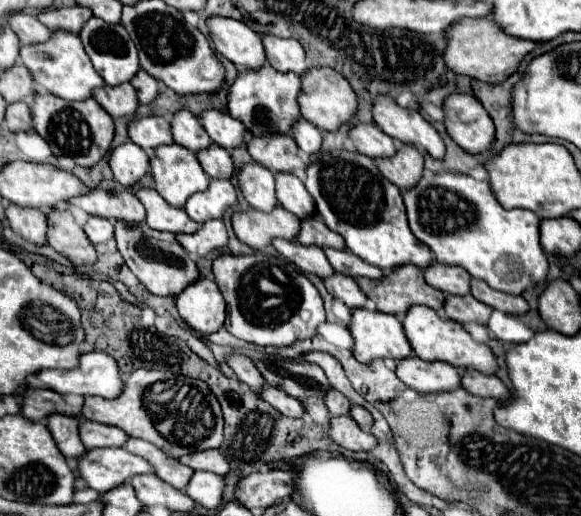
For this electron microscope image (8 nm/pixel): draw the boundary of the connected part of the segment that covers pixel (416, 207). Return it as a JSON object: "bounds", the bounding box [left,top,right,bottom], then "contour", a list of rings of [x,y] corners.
{"bounds":[402,173,548,295],"contour":[[[438,173],[426,175],[418,181],[418,185],[410,191],[402,193],[404,205],[408,211],[408,221],[414,237],[426,243],[434,259],[444,265],[460,265],[474,279],[482,279],[490,283],[490,287],[498,287],[498,291],[510,291],[512,295],[522,295],[530,285],[544,283],[548,277],[548,259],[540,245],[540,219],[534,211],[514,209],[506,211],[496,195],[490,191],[490,185],[484,181],[476,181],[470,175],[454,175],[454,173]]]}

